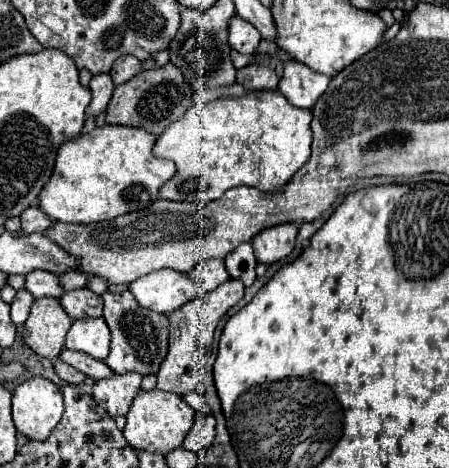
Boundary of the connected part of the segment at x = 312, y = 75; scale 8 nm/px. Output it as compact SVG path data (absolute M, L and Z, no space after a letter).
M284 62L284 76L280 78L278 90L298 108L312 108L332 80L326 74L318 74L300 62Z

